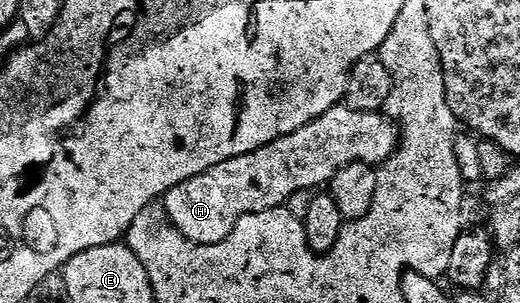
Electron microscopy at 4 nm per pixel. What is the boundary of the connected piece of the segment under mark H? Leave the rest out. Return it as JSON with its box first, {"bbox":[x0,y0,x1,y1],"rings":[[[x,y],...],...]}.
{"bbox":[162,105,398,243],"rings":[[[346,105],[332,107],[322,117],[302,125],[294,133],[275,139],[265,147],[254,149],[245,155],[222,161],[208,171],[198,173],[178,185],[174,185],[162,197],[163,214],[167,222],[179,228],[190,241],[195,243],[221,243],[238,225],[238,221],[247,215],[269,211],[275,207],[283,207],[295,197],[299,191],[311,192],[323,185],[331,184],[334,176],[351,163],[379,165],[395,153],[398,146],[398,127],[393,120],[375,111],[355,111]]]}

